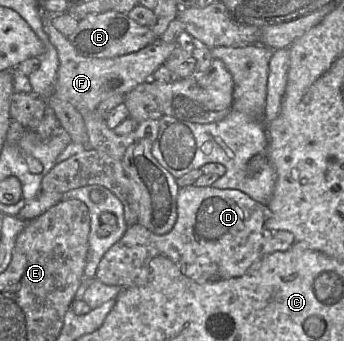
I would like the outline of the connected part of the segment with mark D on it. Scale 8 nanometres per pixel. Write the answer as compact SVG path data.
M195 185L180 188L177 196L177 220L173 229L167 234L157 235L139 223L129 226L121 239L100 260L96 278L106 285L118 286L121 289L146 285L150 280L150 262L156 256L169 258L183 275L197 283L241 277L263 257L286 251L295 244L295 237L291 232L268 228L266 222L269 218L271 211L267 205L255 201L240 190Z

